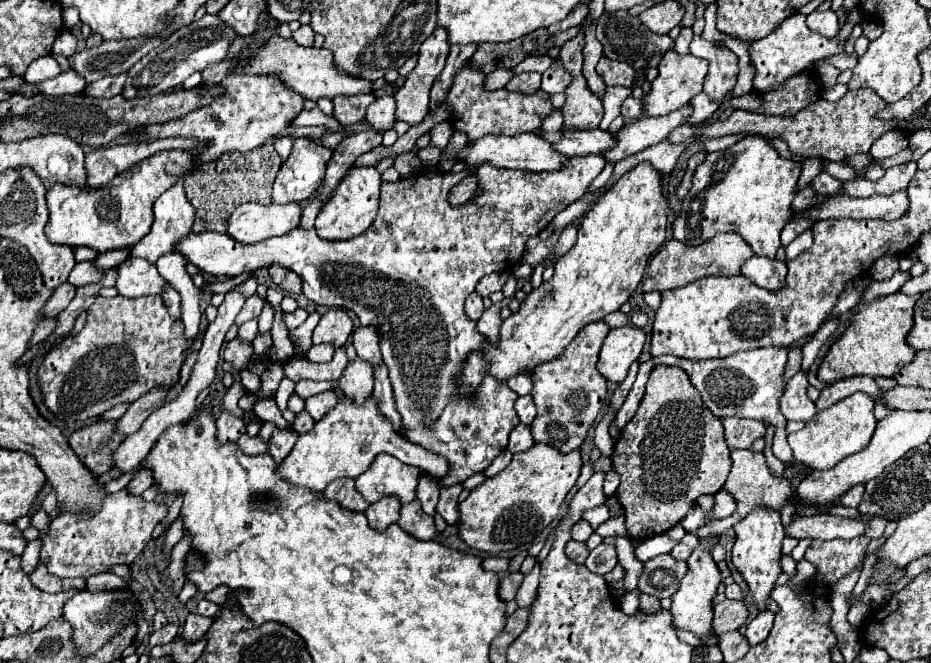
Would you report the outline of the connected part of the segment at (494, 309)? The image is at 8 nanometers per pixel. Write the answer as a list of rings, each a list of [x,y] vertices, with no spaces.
[[[531,275],[518,280],[517,289],[511,297],[506,297],[502,301],[494,303],[489,309],[486,309],[480,319],[477,321],[477,330],[494,345],[498,345],[499,331],[502,319],[500,310],[508,306],[515,294],[522,289],[523,285],[531,279]]]

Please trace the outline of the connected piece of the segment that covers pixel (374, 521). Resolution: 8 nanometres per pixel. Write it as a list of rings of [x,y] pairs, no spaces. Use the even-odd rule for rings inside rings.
[[[393,495],[371,503],[365,511],[365,515],[369,519],[369,527],[383,531],[387,525],[391,525],[399,519],[399,509],[401,509],[401,501]]]

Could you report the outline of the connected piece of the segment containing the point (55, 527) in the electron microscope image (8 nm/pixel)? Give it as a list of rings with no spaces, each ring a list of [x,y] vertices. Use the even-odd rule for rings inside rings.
[[[127,489],[105,495],[103,503],[101,503],[101,509],[97,513],[91,513],[91,511],[77,511],[77,513],[65,511],[65,513],[59,513],[49,523],[49,531],[39,535],[39,539],[41,539],[39,561],[49,569],[51,575],[57,575],[57,577],[83,577],[83,579],[87,579],[91,575],[97,575],[97,573],[107,573],[113,565],[119,565],[119,563],[131,565],[133,559],[143,551],[143,547],[151,539],[151,533],[153,533],[155,525],[161,523],[165,513],[167,513],[167,505],[153,503],[153,501],[147,503],[141,497],[131,495]]]

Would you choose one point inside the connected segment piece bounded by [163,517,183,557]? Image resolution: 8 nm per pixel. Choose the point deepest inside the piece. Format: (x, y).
(175, 532)

